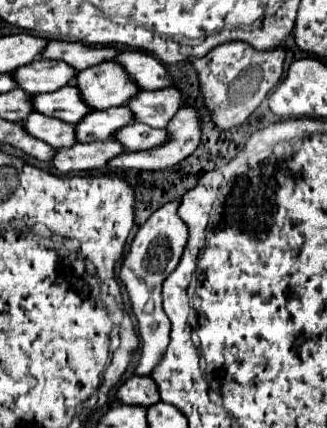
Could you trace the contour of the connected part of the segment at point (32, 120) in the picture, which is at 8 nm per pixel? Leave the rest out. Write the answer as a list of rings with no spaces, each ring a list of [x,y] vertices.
[[[34,111],[26,123],[26,131],[42,141],[46,141],[52,147],[72,147],[76,141],[76,129],[70,123],[60,123],[60,119],[52,119],[48,115],[40,115]]]

